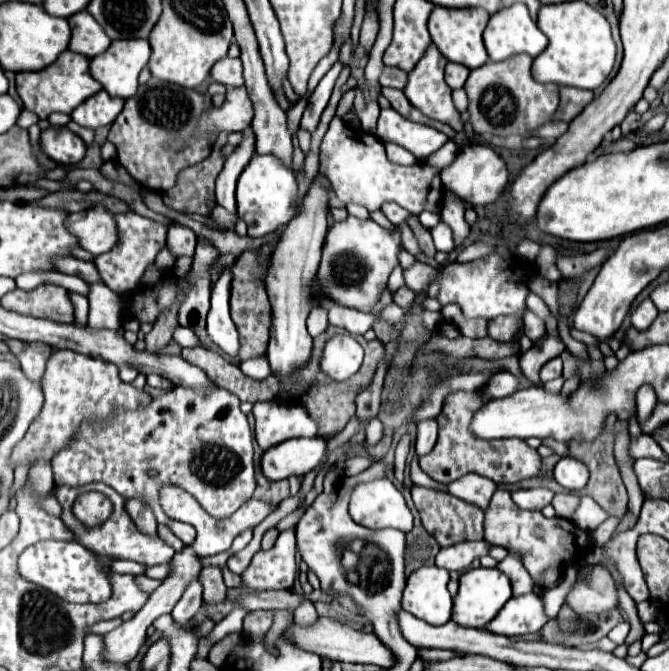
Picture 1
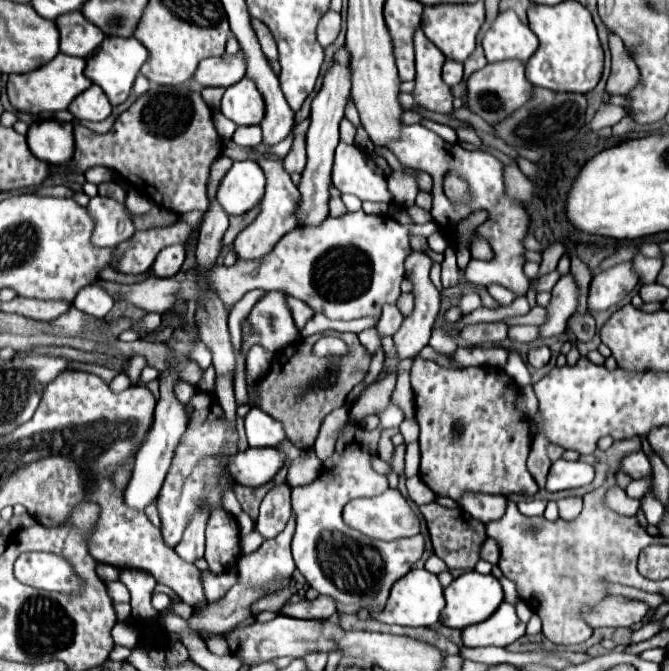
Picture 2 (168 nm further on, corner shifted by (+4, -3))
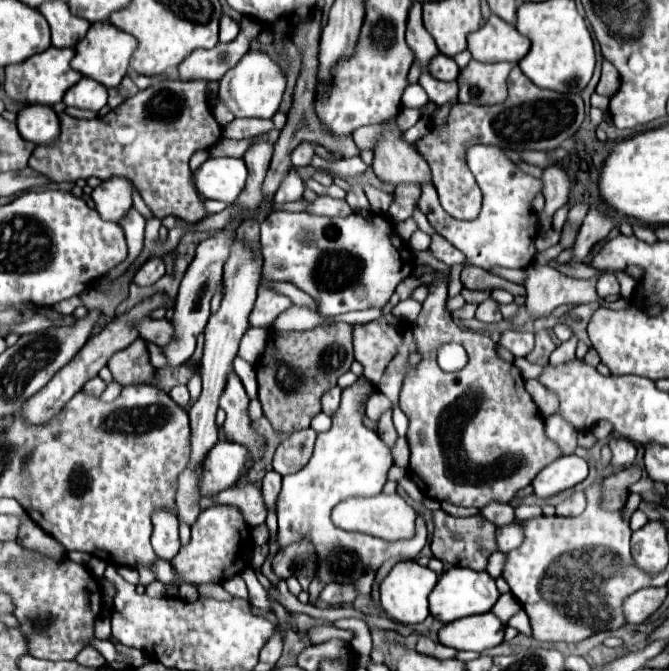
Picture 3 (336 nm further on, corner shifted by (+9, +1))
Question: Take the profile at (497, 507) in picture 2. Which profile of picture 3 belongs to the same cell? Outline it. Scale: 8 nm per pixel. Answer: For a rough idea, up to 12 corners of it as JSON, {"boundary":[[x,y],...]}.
{"boundary":[[488,504],[482,516],[496,526],[516,520],[510,504]]}

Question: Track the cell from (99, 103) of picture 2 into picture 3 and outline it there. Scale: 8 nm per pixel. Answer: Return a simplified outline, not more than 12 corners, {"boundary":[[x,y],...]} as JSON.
{"boundary":[[82,76],[64,96],[66,106],[98,112],[106,86]]}

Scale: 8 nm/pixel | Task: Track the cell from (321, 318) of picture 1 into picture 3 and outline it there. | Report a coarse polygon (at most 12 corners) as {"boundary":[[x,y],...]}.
{"boundary":[[260,276],[258,298],[248,316],[250,326],[270,324],[292,306],[292,300],[270,288]]}

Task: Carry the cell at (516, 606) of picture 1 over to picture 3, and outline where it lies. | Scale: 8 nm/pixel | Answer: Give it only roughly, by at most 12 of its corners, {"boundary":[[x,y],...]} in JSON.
{"boundary":[[492,612],[454,620],[438,642],[484,652],[498,646],[504,624]]}

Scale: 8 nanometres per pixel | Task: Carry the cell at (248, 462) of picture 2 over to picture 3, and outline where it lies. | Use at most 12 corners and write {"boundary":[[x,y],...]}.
{"boundary":[[218,440],[202,464],[202,496],[232,488],[248,450]]}

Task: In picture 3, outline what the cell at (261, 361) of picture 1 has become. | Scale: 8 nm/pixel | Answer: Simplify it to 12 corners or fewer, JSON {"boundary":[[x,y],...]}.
{"boundary":[[248,328],[238,356],[256,364],[264,352],[268,330]]}

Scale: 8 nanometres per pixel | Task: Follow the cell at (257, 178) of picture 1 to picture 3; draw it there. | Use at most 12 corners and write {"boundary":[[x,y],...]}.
{"boundary":[[208,158],[194,172],[204,198],[232,204],[244,190],[242,158]]}

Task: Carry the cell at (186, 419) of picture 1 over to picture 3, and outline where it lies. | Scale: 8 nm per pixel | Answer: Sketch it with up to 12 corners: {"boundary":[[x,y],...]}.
{"boundary":[[156,512],[154,552],[172,560],[180,550],[178,520]]}

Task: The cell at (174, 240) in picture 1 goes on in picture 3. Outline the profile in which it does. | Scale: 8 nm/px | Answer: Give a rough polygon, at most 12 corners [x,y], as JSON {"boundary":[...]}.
{"boundary":[[162,258],[148,260],[136,274],[134,284],[152,286],[164,276]]}

